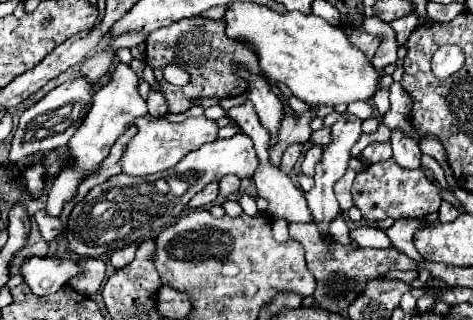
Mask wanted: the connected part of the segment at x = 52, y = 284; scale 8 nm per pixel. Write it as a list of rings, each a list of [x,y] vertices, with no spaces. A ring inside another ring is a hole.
[[[30,258],[22,266],[24,282],[30,286],[30,290],[36,296],[50,296],[64,284],[68,284],[70,278],[82,274],[82,268],[74,260],[62,260],[62,258]]]

